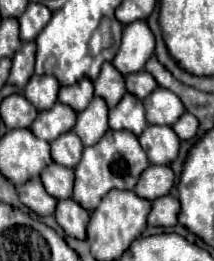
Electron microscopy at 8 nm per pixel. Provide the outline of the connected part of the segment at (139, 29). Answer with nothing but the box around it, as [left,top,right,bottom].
[112,22,154,76]

